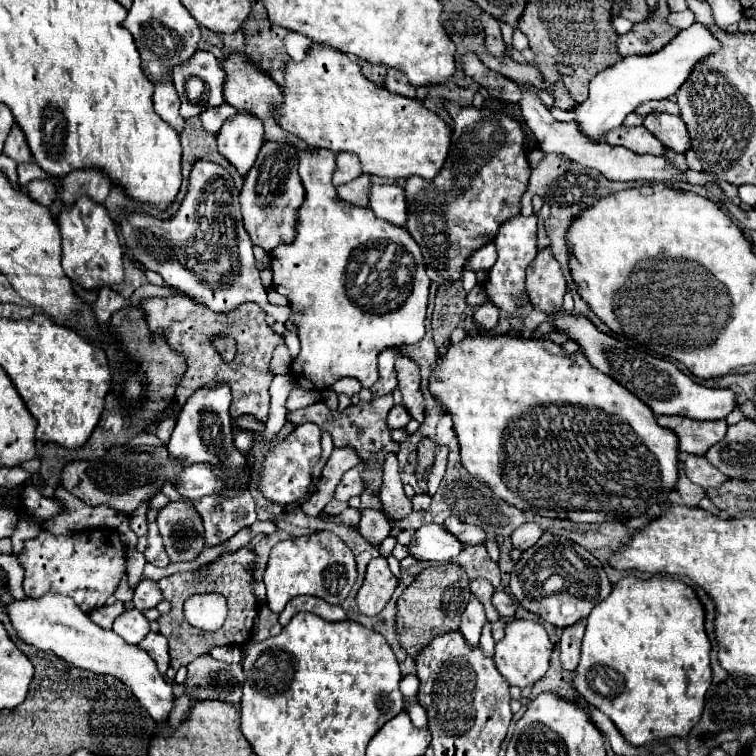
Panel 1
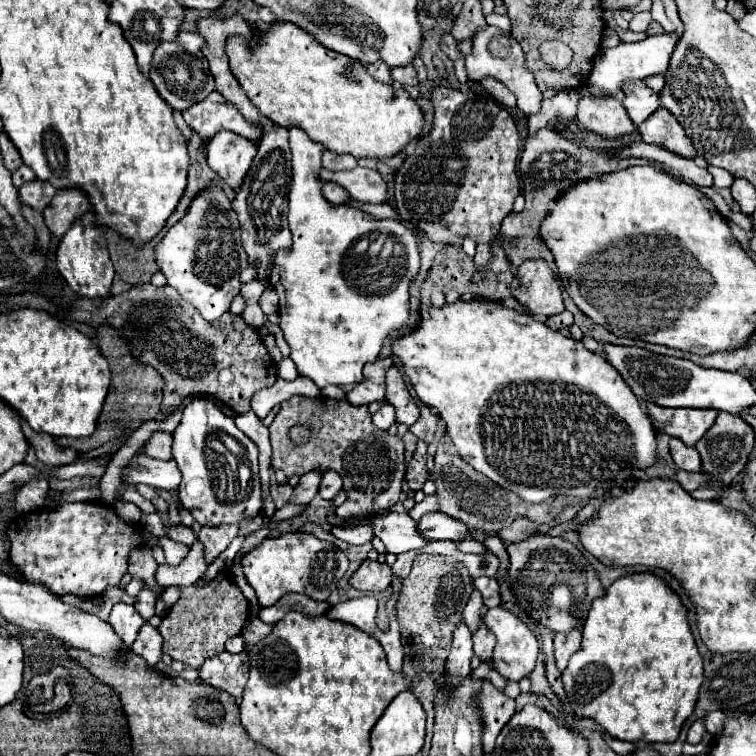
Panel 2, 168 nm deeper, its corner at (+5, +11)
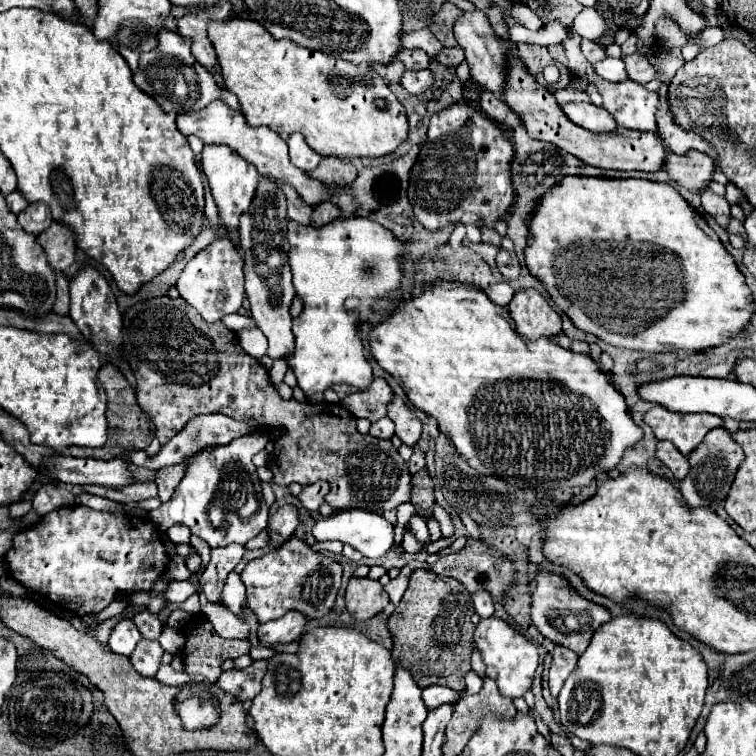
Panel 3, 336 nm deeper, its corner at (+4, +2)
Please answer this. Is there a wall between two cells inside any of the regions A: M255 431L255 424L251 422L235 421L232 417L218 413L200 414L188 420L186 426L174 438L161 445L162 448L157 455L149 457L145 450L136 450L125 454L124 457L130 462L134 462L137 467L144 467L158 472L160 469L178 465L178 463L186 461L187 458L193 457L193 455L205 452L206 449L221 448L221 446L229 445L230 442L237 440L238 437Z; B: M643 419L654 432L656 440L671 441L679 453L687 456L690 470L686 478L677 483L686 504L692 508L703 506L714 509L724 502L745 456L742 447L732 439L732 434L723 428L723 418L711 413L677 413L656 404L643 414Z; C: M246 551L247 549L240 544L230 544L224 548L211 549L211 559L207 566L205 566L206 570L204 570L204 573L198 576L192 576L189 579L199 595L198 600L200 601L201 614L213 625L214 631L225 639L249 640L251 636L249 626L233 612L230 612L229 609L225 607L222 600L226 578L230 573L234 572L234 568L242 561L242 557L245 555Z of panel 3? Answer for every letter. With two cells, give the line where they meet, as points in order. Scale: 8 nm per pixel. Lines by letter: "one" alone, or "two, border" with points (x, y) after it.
A: one
B: two, border (722, 427), (718, 426), (710, 430), (686, 455)
C: two, border (198, 576), (198, 583), (204, 596), (211, 602), (222, 604)

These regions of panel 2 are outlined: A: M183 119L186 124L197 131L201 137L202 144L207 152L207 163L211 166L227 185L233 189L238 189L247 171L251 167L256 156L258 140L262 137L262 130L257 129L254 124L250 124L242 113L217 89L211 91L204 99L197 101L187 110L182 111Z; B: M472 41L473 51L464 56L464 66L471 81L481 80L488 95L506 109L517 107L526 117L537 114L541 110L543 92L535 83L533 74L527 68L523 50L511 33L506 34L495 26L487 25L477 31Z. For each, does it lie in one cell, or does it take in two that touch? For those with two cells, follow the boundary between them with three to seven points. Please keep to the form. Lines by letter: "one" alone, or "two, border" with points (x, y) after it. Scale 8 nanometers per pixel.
A: two, border (256, 142), (253, 139), (245, 138), (235, 131), (221, 129), (205, 145)
B: two, border (481, 80), (486, 76), (498, 79), (515, 96), (516, 106)

